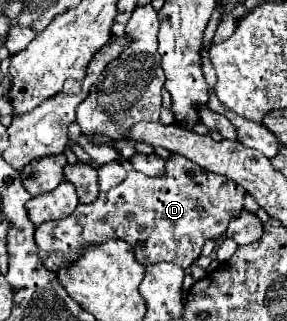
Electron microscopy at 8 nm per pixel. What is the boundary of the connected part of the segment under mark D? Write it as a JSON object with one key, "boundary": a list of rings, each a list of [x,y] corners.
{"boundary":[[[171,154],[165,164],[165,172],[161,176],[145,176],[145,174],[129,174],[119,186],[111,188],[107,194],[101,192],[93,204],[79,204],[75,212],[61,220],[43,222],[35,228],[35,244],[39,248],[41,264],[57,274],[61,268],[69,268],[85,248],[107,242],[111,238],[125,240],[133,246],[135,256],[141,264],[157,264],[157,262],[173,262],[187,270],[203,250],[203,244],[213,238],[219,240],[231,218],[237,218],[244,206],[245,190],[224,176],[201,170],[195,162],[187,160],[181,154]]]}

